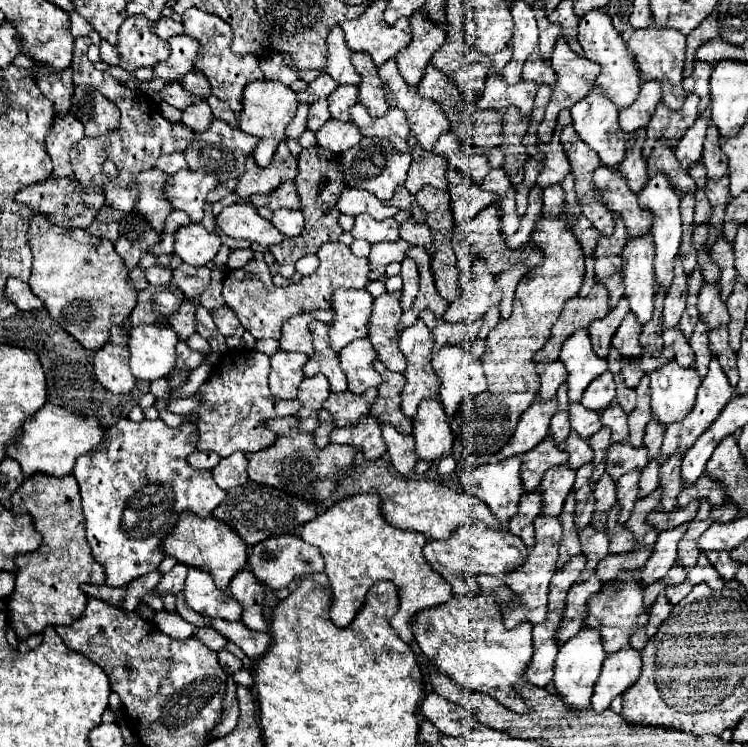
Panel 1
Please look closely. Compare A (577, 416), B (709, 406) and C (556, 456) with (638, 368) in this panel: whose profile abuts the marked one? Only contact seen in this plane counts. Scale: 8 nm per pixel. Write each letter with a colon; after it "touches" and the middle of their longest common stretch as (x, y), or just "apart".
A: apart
B: apart
C: apart

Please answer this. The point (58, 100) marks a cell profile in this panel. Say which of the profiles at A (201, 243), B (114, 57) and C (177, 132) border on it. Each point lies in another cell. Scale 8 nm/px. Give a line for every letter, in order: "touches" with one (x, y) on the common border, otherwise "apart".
A: apart
B: apart
C: touches (71, 77)

